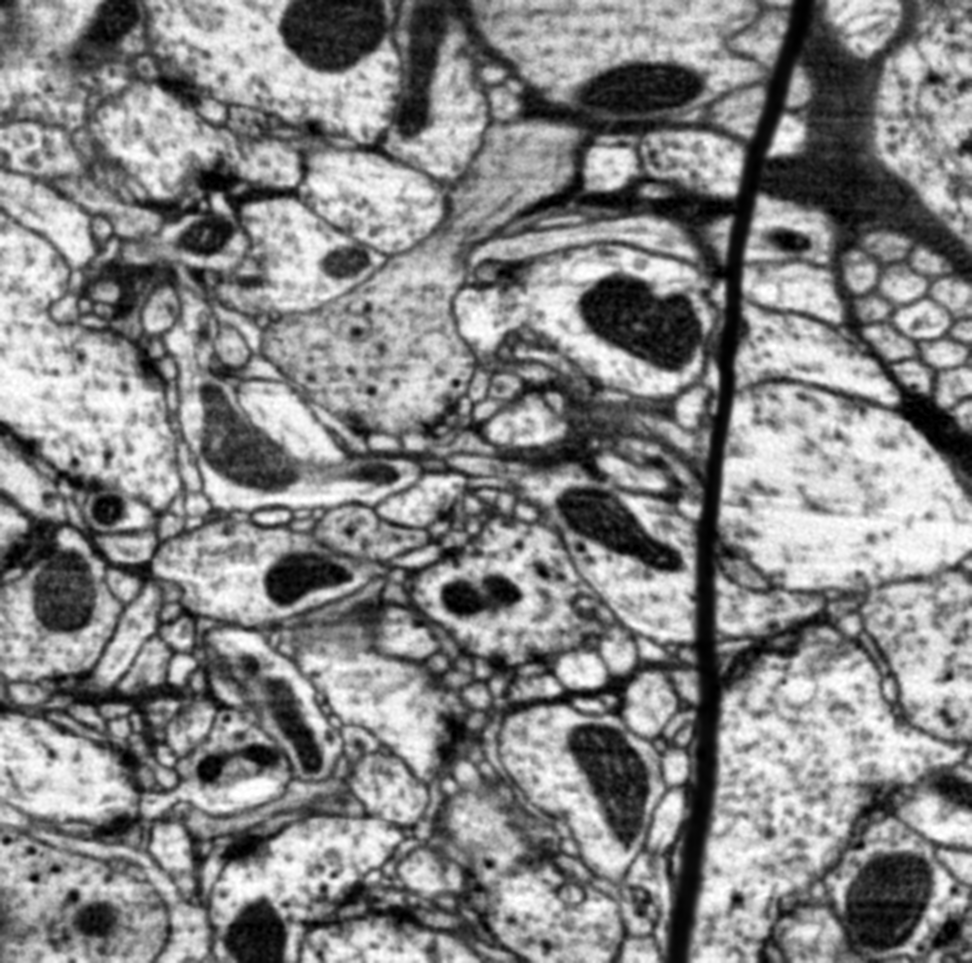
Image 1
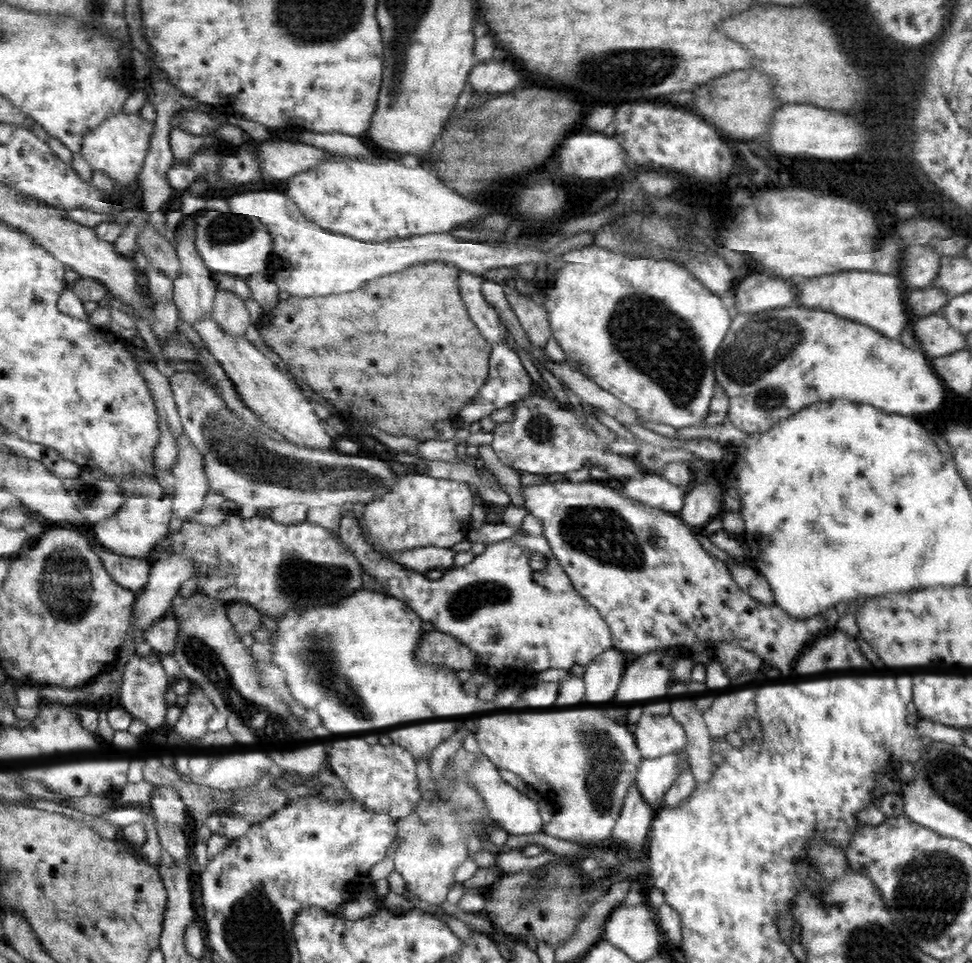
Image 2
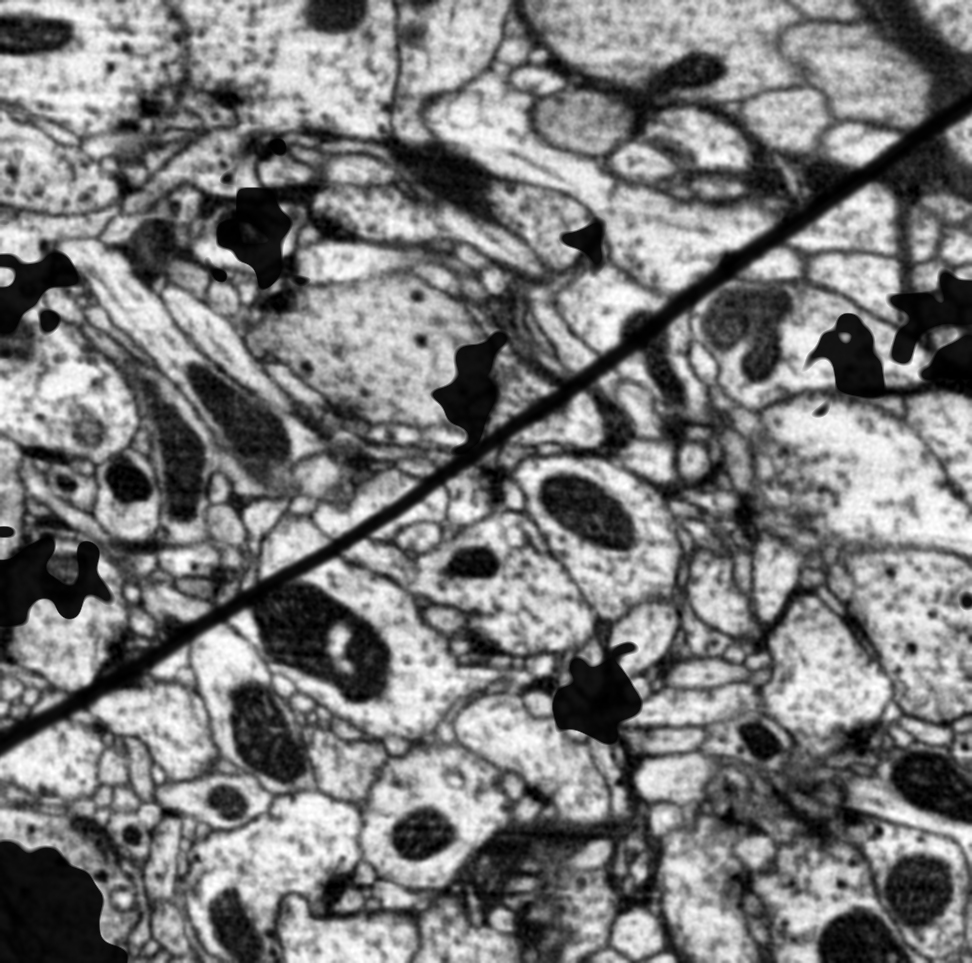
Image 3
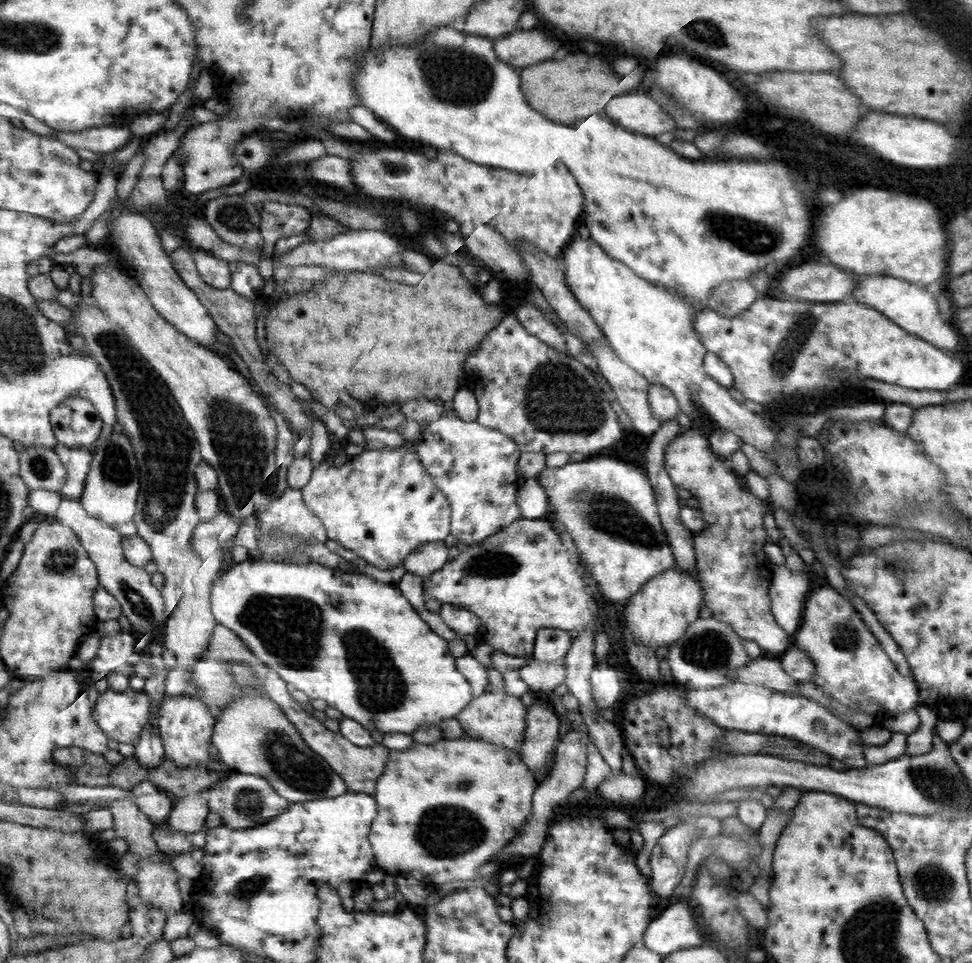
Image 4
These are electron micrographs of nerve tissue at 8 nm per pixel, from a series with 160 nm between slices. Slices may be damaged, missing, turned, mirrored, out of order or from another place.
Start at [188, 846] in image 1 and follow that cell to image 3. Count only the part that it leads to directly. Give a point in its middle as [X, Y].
[143, 784]

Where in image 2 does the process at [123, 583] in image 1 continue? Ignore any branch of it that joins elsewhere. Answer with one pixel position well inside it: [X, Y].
[134, 574]

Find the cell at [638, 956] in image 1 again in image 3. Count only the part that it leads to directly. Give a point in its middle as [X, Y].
[637, 935]

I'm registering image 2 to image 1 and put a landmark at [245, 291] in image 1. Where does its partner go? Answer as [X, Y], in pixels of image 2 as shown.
[248, 286]

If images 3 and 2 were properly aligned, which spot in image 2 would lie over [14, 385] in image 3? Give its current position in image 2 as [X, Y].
[23, 386]

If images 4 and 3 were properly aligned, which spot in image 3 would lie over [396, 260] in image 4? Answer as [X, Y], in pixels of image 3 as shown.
[414, 267]

